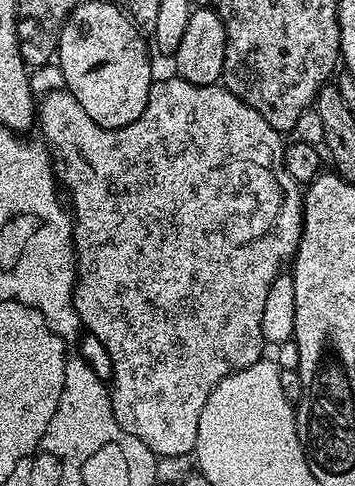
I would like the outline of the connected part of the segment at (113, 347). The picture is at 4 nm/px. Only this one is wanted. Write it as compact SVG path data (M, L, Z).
M170 75L166 81L161 81L161 79L154 80L153 86L149 89L149 102L147 103L147 107L143 107L143 115L139 115L139 119L135 119L135 123L131 123L127 127L119 127L118 129L99 127L95 123L95 119L91 119L91 115L87 115L87 111L83 111L83 107L79 107L77 100L64 87L52 89L52 91L44 94L40 98L39 129L40 125L42 133L40 136L43 138L44 144L51 150L51 156L55 162L55 176L63 186L64 192L67 194L68 204L71 206L73 248L77 254L77 282L73 284L73 306L79 315L82 326L84 326L88 333L95 335L95 339L99 339L99 343L103 343L103 347L107 347L107 355L111 355L111 367L113 368L111 396L113 398L113 418L115 419L115 423L119 423L119 427L123 427L123 431L127 431L140 439L158 458L181 457L184 453L192 454L197 448L199 415L203 411L203 407L207 403L211 391L215 391L217 384L228 373L232 373L235 369L246 369L247 367L251 367L251 363L262 360L263 353L261 353L261 349L263 350L265 340L263 339L263 327L261 324L263 323L263 307L267 304L267 291L271 291L271 283L275 283L277 276L282 273L284 265L281 264L284 261L285 264L292 262L293 256L297 254L297 248L301 242L303 215L305 214L303 189L297 180L289 174L285 166L286 142L283 140L282 134L278 133L276 129L273 129L271 123L267 123L267 119L263 119L263 115L259 115L259 111L247 107L247 103L243 103L235 95L231 95L231 91L227 91L220 84L196 85L195 83L187 83L182 77L176 75Z

